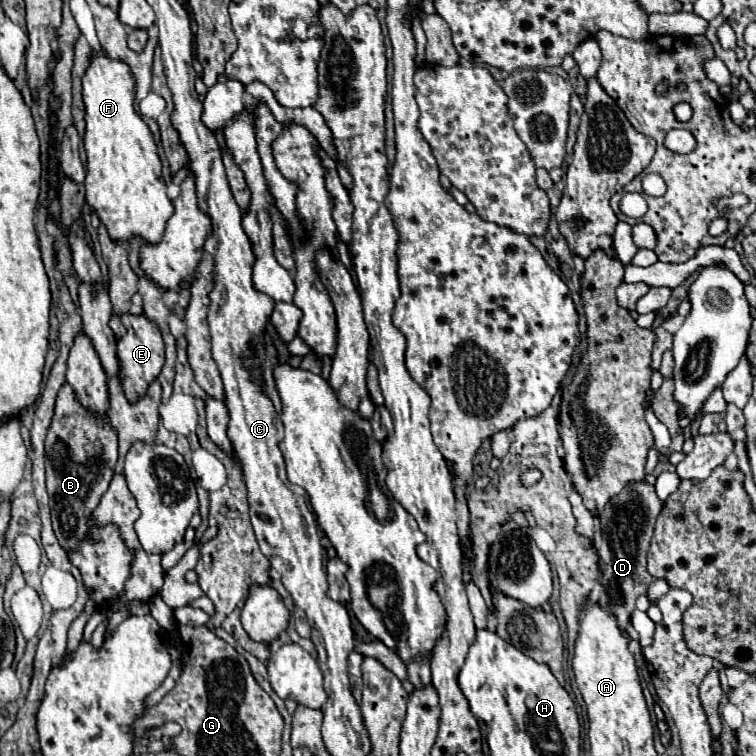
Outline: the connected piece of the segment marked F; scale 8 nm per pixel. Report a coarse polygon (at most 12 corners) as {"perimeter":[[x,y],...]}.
{"perimeter":[[129,65],[83,75],[85,193],[113,241],[173,215]]}

